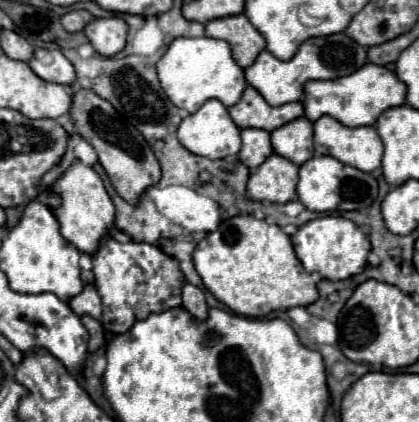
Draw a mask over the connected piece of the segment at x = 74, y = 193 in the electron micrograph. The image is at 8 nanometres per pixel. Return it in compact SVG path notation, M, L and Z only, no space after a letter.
M76 161L68 171L64 171L56 179L56 183L52 185L52 191L60 193L60 197L62 197L62 207L54 209L56 217L60 219L60 233L72 245L76 245L82 253L94 255L100 247L100 241L104 237L108 237L110 231L116 227L114 225L116 223L116 209L114 209L110 195L106 193L104 181L100 179L100 175L92 167L86 167L80 161Z

